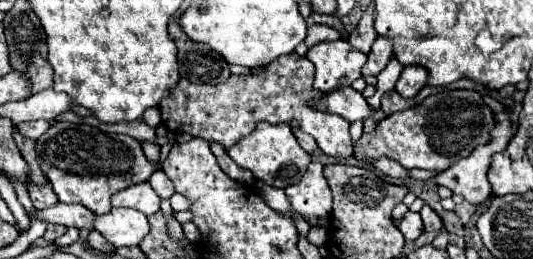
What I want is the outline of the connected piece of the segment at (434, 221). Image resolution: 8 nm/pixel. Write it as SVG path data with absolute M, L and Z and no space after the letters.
M428 204L420 210L420 214L422 214L422 220L426 224L426 232L432 232L432 230L440 230L442 228L442 218Z

